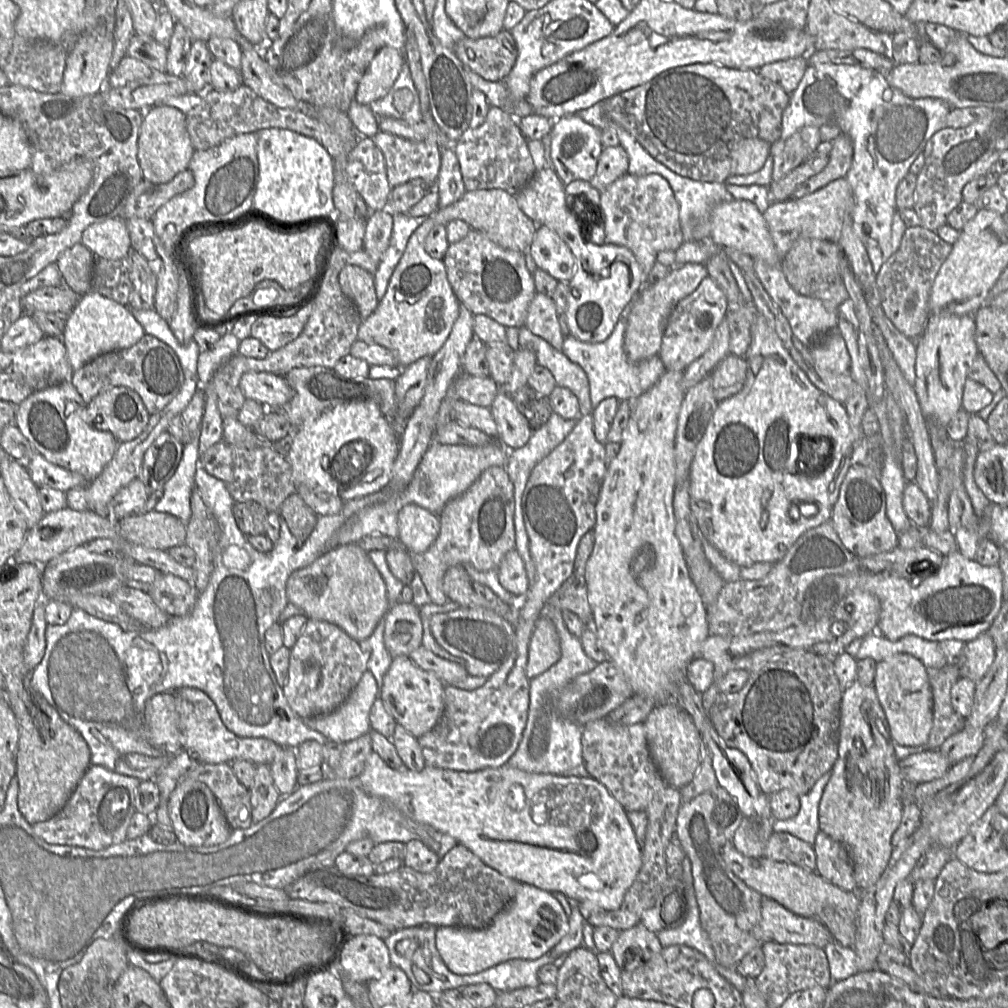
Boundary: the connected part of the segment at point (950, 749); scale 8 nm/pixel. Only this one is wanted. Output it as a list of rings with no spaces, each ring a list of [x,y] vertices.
[[[964,728],[948,737],[939,747],[939,752],[952,764],[975,755],[983,746],[984,729]]]

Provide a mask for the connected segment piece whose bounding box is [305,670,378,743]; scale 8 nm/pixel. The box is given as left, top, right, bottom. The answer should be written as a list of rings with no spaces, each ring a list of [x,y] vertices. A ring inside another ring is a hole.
[[[366,670],[346,701],[336,710],[305,720],[328,740],[347,743],[371,731],[369,713],[378,698],[378,685]]]

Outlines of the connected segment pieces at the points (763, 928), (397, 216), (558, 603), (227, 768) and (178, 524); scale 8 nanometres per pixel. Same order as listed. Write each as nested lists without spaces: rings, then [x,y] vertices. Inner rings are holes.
[[[763,898],[753,935],[759,943],[812,945],[819,948],[825,948],[834,940],[820,920],[799,916],[768,898]]]
[[[393,213],[393,228],[387,251],[374,274],[377,300],[380,302],[386,291],[391,275],[399,263],[408,240],[427,217],[412,217],[408,213]]]
[[[590,531],[579,542],[571,576],[552,595],[548,604],[561,611],[576,614],[580,620],[591,627],[593,613],[588,602],[585,580],[586,563],[594,548],[594,535]]]
[[[230,763],[201,764],[186,777],[204,783],[211,790],[231,829],[246,829],[251,826],[250,791],[239,782]]]
[[[163,512],[134,514],[118,521],[121,536],[134,544],[167,551],[185,544],[186,524]]]

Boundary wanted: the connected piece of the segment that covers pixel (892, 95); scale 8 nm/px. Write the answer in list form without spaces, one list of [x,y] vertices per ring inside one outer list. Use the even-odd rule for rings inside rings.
[[[847,64],[808,65],[797,88],[790,94],[789,103],[782,114],[779,140],[786,140],[805,126],[820,128],[830,124],[837,125],[841,133],[848,135],[852,140],[853,160],[845,176],[855,198],[852,223],[856,234],[866,246],[875,275],[892,255],[891,225],[893,215],[897,211],[897,185],[909,172],[911,164],[923,151],[932,135],[946,128],[946,118],[951,109],[948,103],[940,99],[912,99],[905,96],[888,82],[886,73]]]

